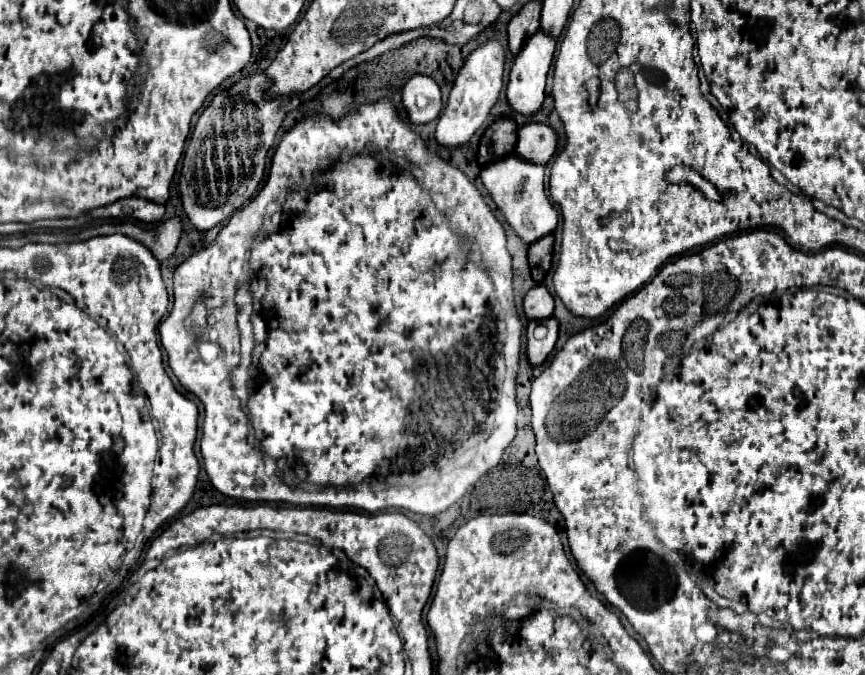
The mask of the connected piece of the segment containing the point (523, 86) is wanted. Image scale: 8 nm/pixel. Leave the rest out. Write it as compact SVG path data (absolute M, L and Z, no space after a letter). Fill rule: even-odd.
M540 28L530 40L526 40L524 48L516 54L514 66L510 70L510 82L508 82L508 102L516 112L534 114L542 106L546 76L548 76L548 70L550 70L550 64L554 58L554 50L556 50L556 38L546 34Z

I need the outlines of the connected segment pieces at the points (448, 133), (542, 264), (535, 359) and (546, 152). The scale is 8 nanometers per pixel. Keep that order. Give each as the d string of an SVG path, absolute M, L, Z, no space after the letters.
M496 38L486 40L476 50L470 52L470 56L466 58L462 70L456 76L456 82L454 82L454 88L450 92L448 104L440 114L438 128L436 128L438 144L442 144L446 148L462 146L486 122L486 118L490 114L490 108L496 104L498 94L502 90L504 60L506 60L506 48Z
M548 234L548 236L540 238L540 240L536 240L536 242L528 248L528 262L530 262L532 278L534 278L536 282L542 282L542 278L544 278L546 272L550 270L552 248L554 248L554 234Z
M554 316L546 318L544 324L548 326L548 334L544 340L536 340L534 338L534 326L536 326L536 320L532 320L526 328L528 332L528 360L530 364L542 364L548 354L554 350L554 344L558 340L558 320Z
M528 122L518 132L516 152L534 162L550 162L558 148L558 134L552 126L542 122Z

